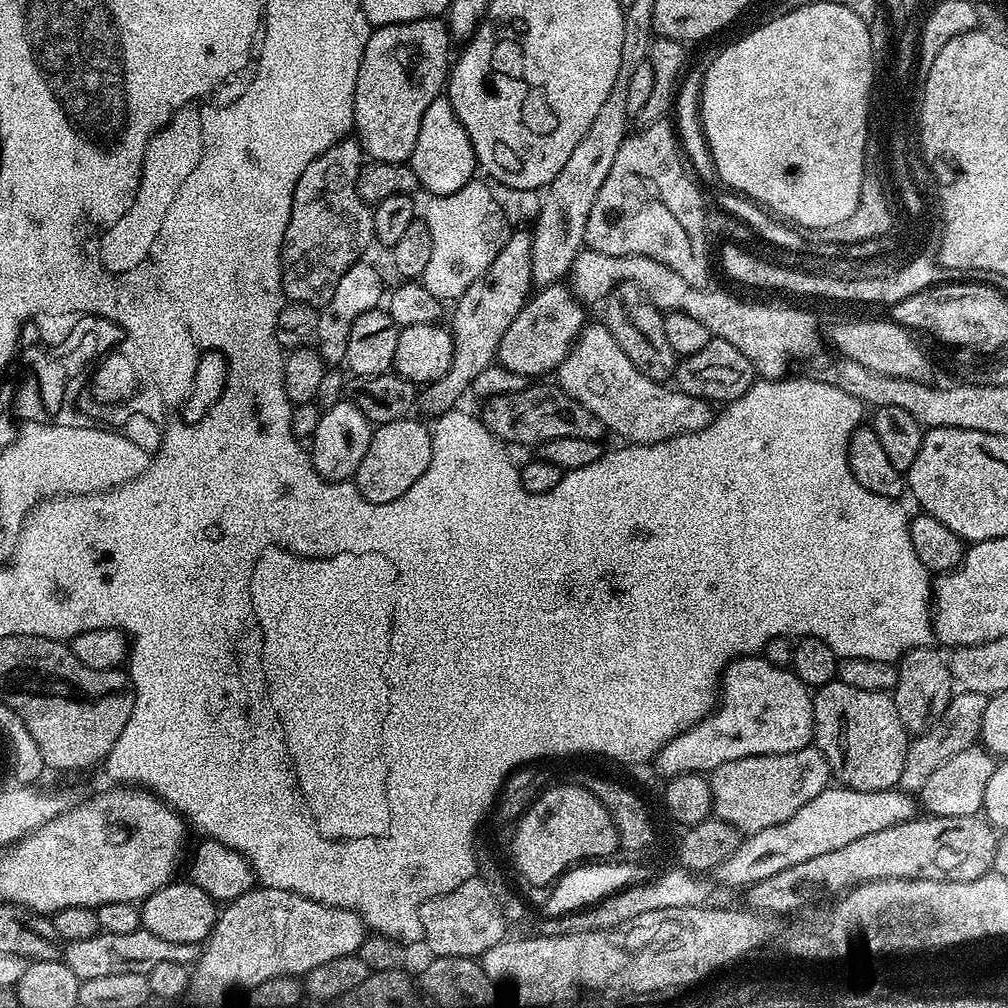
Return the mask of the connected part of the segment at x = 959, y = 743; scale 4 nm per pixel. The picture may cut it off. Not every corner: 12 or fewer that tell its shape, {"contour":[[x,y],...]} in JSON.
{"contour":[[960,690],[909,743],[899,787],[926,778],[979,741],[989,697]]}

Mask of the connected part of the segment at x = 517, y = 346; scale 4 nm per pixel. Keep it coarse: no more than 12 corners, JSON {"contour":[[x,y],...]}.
{"contour":[[567,283],[539,289],[502,334],[498,362],[555,373],[586,327]]}

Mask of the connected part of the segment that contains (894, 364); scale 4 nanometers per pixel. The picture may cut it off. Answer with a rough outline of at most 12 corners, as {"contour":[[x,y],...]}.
{"contour":[[889,318],[836,324],[832,344],[866,370],[933,383],[932,360]]}

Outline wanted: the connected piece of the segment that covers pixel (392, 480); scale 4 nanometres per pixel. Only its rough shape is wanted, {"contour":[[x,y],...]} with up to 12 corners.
{"contour":[[429,425],[373,431],[354,483],[366,502],[394,502],[426,474]]}

